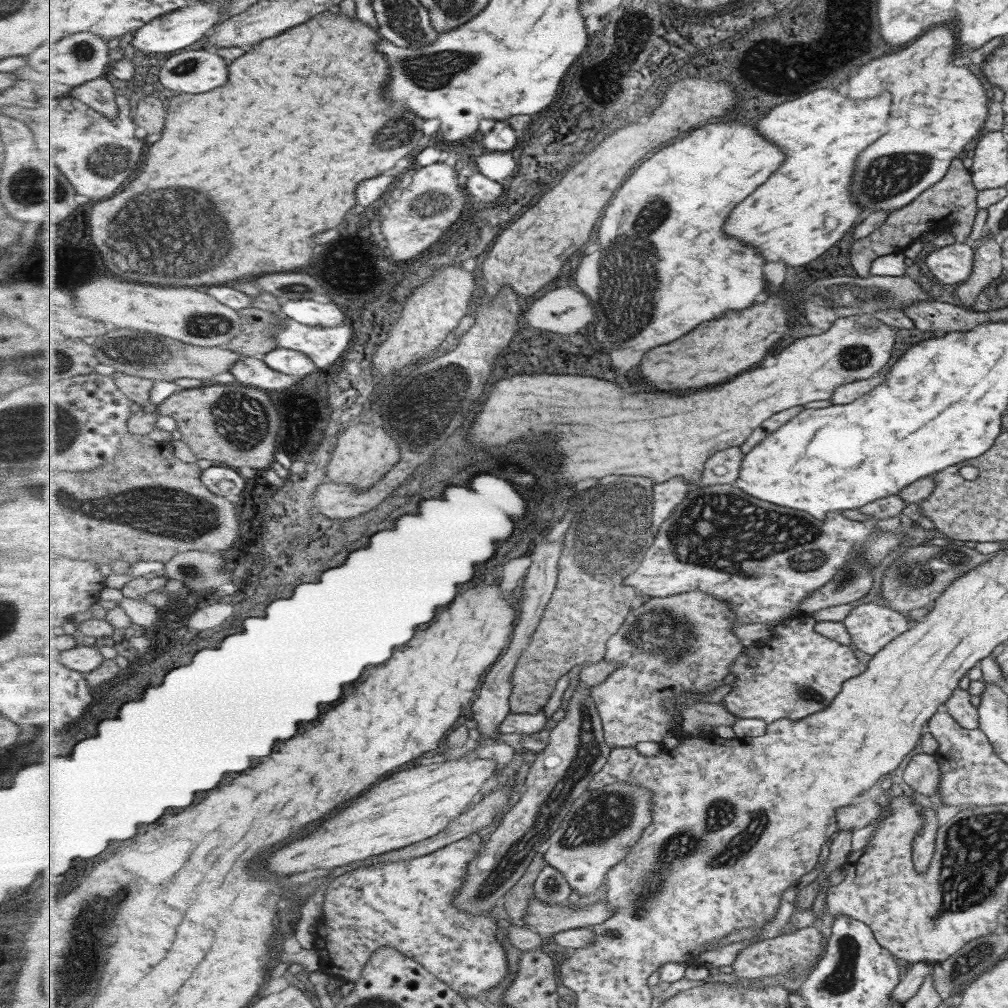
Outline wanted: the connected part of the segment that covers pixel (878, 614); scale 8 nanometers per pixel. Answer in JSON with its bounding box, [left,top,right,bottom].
[842,602,914,656]

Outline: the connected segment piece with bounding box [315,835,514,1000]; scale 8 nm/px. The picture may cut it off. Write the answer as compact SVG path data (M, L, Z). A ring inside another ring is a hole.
M469 835L423 856L356 868L333 879L315 928L321 970L356 983L370 956L381 947L392 946L450 983L465 1000L497 986L514 967L507 961L495 920L488 912L465 914L454 904L470 862L483 849L480 844L479 836Z

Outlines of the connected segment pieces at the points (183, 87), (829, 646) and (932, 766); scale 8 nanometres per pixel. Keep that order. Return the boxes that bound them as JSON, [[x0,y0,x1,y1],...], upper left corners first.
[[158,51,229,94],[721,615,866,725],[902,754,940,800]]

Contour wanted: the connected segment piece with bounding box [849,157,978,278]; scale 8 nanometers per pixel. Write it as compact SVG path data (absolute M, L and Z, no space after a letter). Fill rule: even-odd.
M958 157L953 158L943 178L920 192L909 204L897 211L891 211L885 222L867 236L853 241L849 256L857 277L865 278L871 275L869 265L872 260L878 256L902 252L907 245L918 240L923 232L940 230L942 233L944 230L949 230L948 233L953 236L955 242L963 243L971 232L971 224L978 211L975 204L977 191L971 183L968 170L963 168ZM947 212L955 212L955 214L947 214Z

